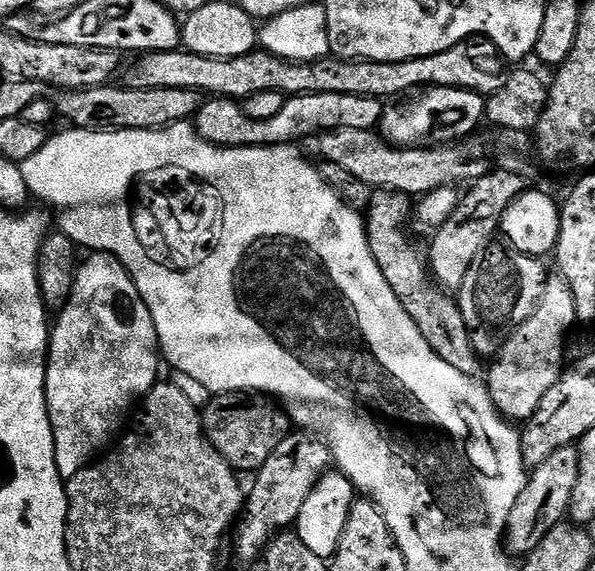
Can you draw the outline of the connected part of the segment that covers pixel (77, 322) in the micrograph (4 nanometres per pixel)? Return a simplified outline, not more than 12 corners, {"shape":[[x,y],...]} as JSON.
{"shape":[[80,262],[49,331],[66,481],[155,386],[153,317],[123,262]]}

